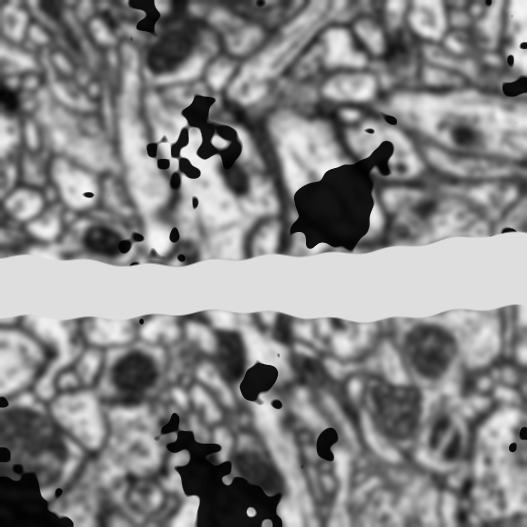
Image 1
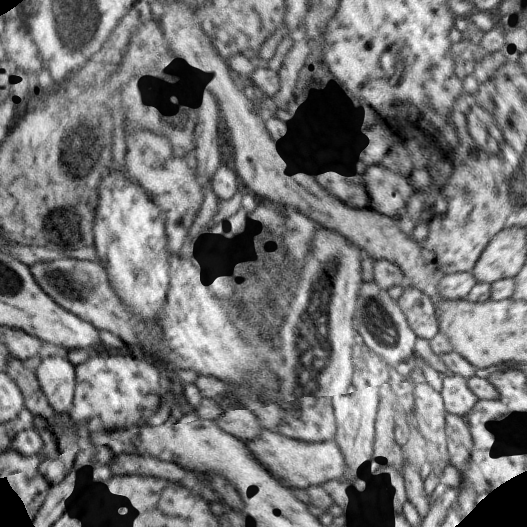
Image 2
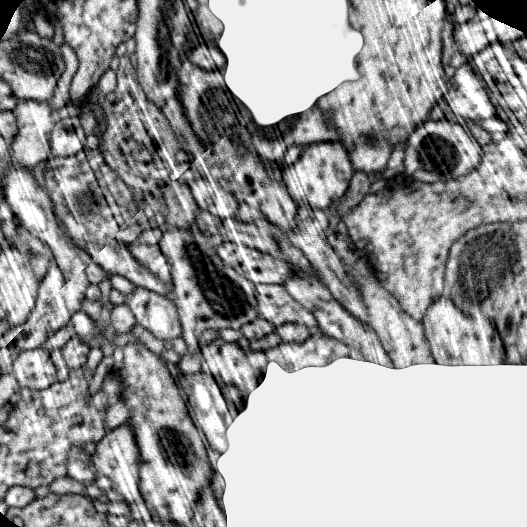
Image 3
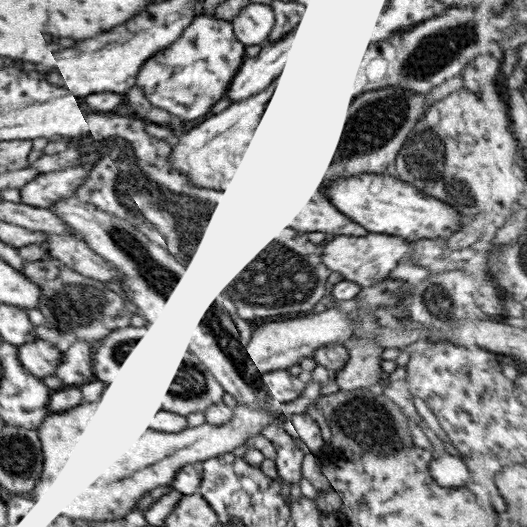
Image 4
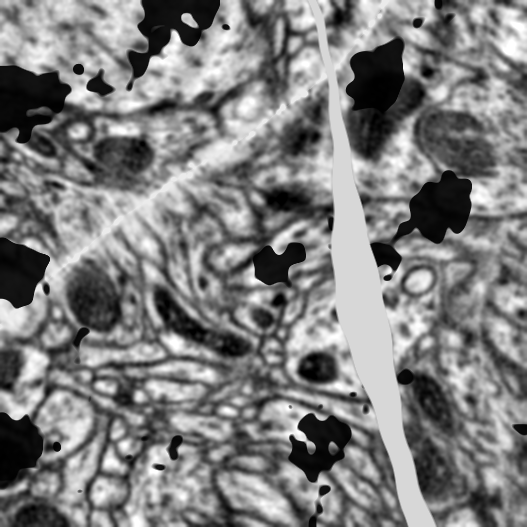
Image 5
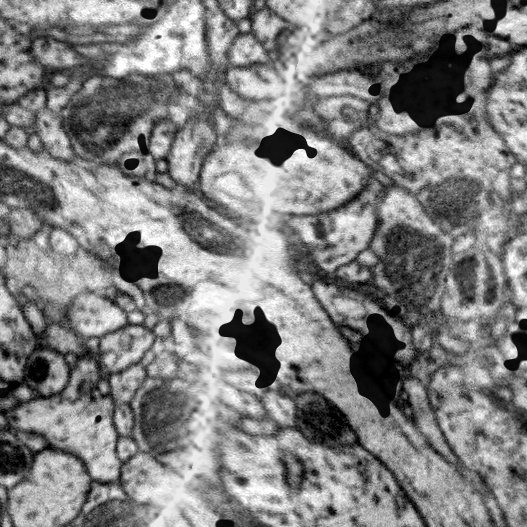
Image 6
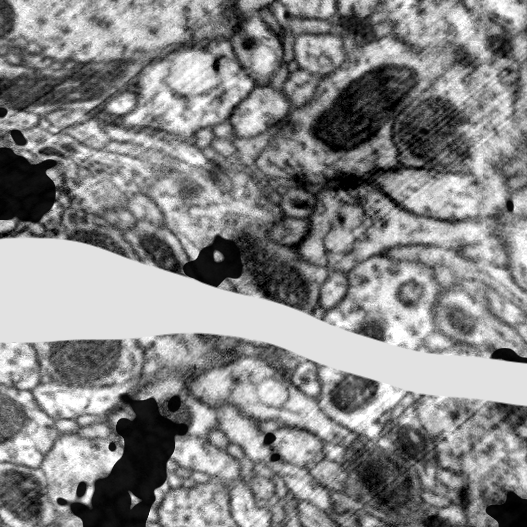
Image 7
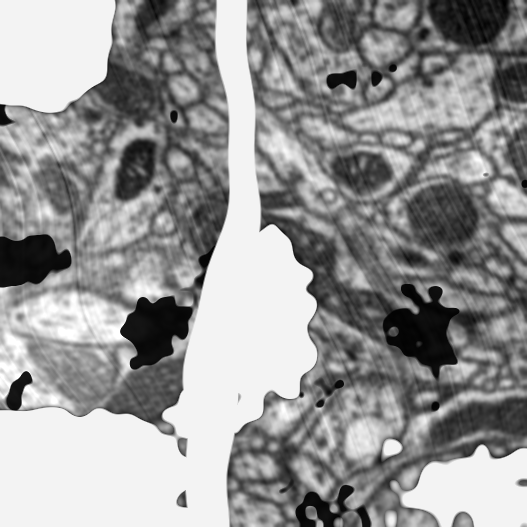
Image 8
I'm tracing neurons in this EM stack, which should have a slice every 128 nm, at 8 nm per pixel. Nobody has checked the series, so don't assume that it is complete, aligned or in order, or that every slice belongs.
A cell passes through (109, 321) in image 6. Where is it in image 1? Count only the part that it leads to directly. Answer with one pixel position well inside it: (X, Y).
(79, 189)

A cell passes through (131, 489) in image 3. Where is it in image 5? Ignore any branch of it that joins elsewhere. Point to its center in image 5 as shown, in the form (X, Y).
(257, 499)

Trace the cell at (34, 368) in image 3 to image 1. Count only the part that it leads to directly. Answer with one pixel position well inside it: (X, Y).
(76, 411)

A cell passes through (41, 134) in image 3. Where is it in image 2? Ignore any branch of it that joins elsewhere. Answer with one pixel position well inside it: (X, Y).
(457, 397)

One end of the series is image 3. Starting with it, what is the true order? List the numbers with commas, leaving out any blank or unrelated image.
3, 5, 7, 8, 4, 2, 1, 6

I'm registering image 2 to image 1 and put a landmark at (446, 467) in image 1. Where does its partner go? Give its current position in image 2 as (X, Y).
(148, 34)

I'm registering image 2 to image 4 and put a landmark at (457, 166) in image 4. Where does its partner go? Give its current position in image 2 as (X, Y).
(48, 189)

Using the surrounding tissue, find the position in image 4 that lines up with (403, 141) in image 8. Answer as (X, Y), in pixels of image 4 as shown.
(161, 419)

